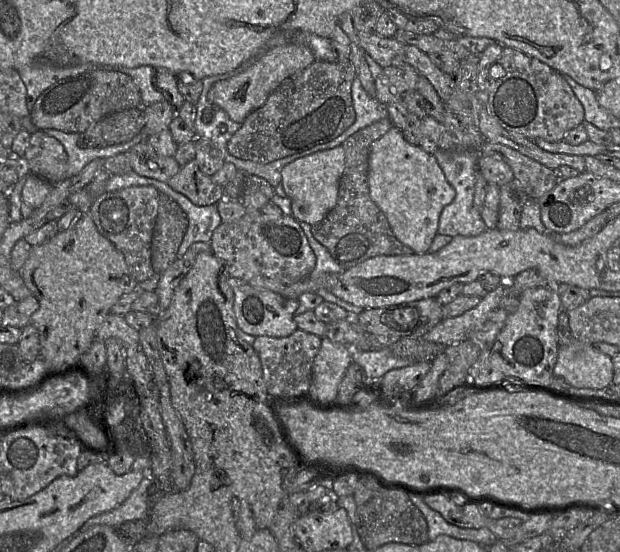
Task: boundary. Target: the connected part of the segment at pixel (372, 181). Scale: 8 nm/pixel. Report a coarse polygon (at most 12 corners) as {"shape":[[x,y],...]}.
{"shape":[[395,126],[371,143],[369,191],[397,239],[428,252],[456,197]]}

